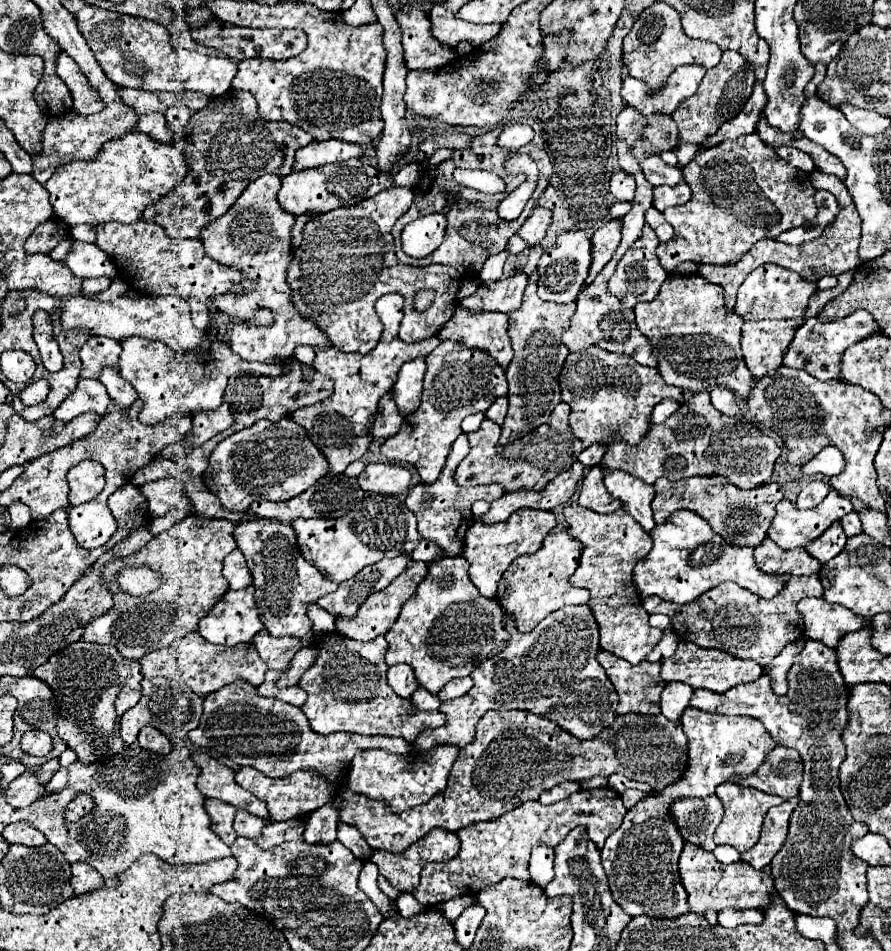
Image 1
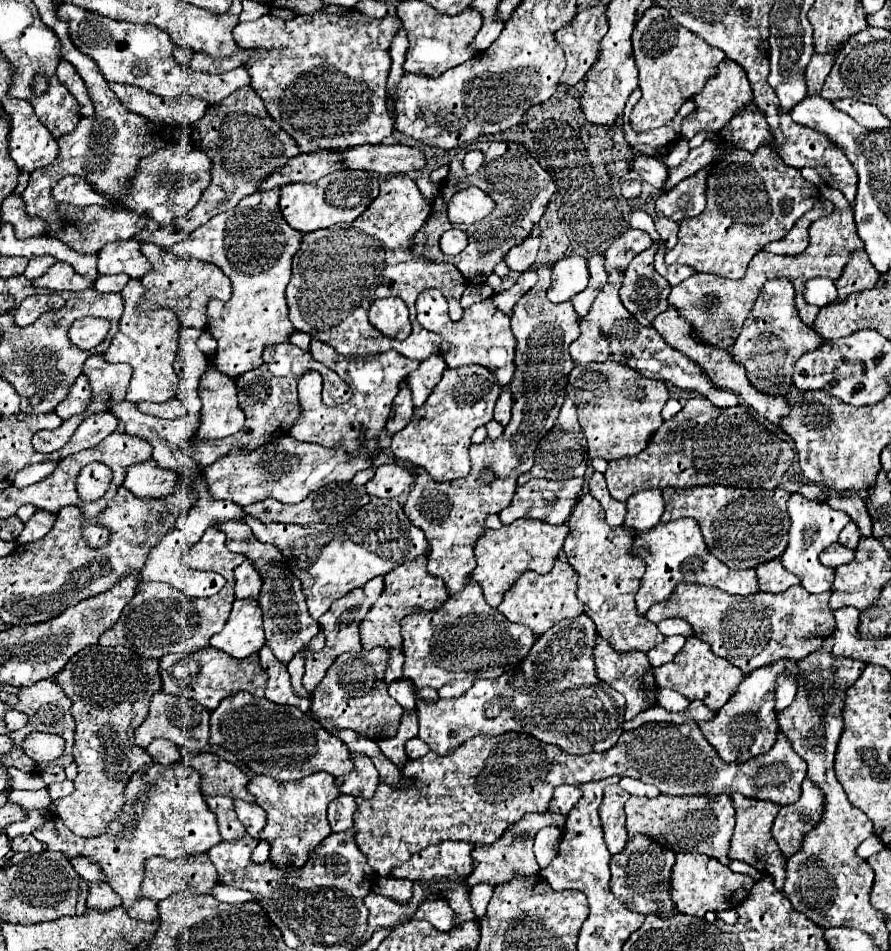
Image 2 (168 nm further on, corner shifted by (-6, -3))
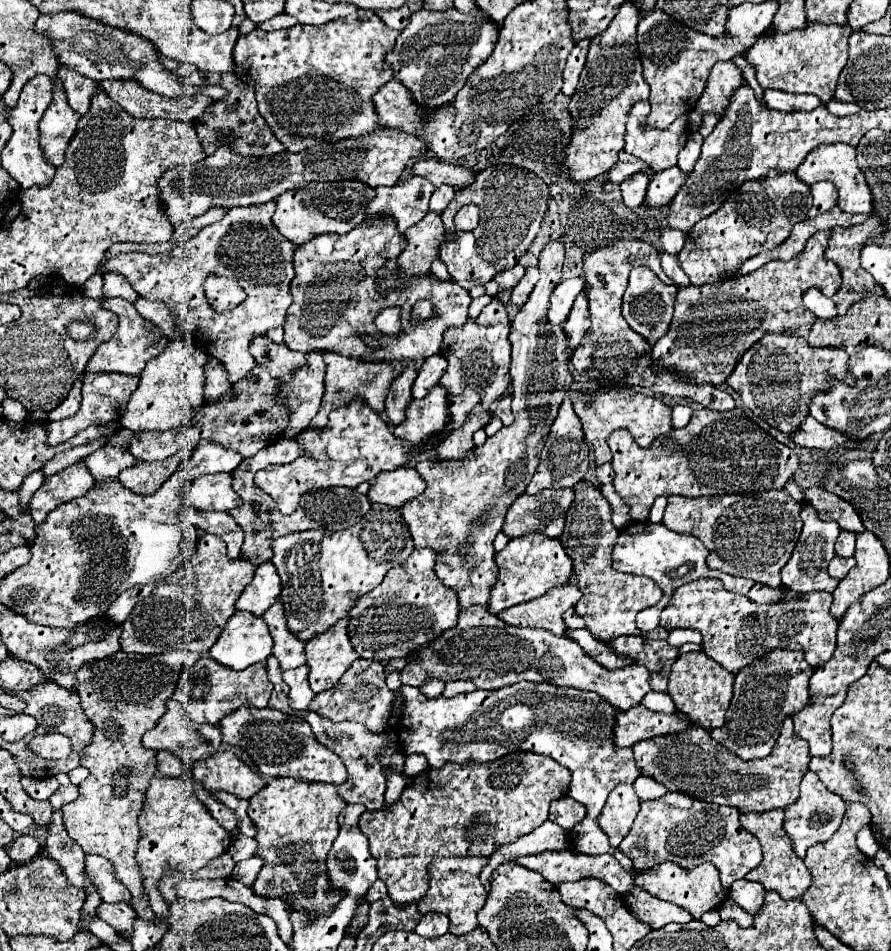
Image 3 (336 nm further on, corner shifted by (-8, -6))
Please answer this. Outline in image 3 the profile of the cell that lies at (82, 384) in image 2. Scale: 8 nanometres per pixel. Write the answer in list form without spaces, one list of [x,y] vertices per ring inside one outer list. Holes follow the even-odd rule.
[[[78,379],[78,381],[72,385],[68,397],[66,397],[56,409],[52,409],[52,411],[48,413],[48,419],[50,419],[50,421],[60,421],[60,419],[72,417],[72,415],[80,409],[80,401],[82,401],[82,397],[80,397],[80,389],[82,389],[82,381]]]

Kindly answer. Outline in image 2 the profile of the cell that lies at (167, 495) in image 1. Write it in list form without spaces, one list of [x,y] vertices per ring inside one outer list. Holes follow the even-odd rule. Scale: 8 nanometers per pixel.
[[[142,462],[130,466],[124,486],[142,498],[166,498],[176,492],[176,476],[170,470],[158,470],[154,462]]]

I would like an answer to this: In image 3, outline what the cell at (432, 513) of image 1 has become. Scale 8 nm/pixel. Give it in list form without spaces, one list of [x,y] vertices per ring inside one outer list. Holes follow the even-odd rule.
[[[548,241],[538,257],[538,269],[540,269],[540,279],[532,291],[532,297],[524,303],[524,307],[518,311],[518,315],[512,321],[510,329],[510,343],[512,343],[512,363],[510,363],[510,377],[512,377],[512,411],[516,415],[514,423],[510,427],[502,427],[494,437],[488,437],[484,445],[474,447],[466,453],[464,459],[458,461],[444,461],[444,459],[424,459],[416,463],[416,471],[424,477],[426,481],[426,491],[412,499],[408,505],[402,509],[402,517],[412,533],[414,547],[430,547],[436,551],[436,573],[438,579],[456,591],[460,599],[460,609],[468,609],[472,605],[488,605],[490,599],[490,589],[498,581],[498,565],[494,563],[494,539],[502,529],[506,511],[510,505],[526,491],[532,475],[536,473],[538,467],[538,457],[540,451],[546,443],[550,425],[556,419],[556,413],[560,409],[560,403],[564,395],[568,393],[572,385],[572,375],[568,371],[568,359],[570,359],[570,349],[568,341],[564,337],[562,325],[548,325],[544,321],[548,305],[550,305],[550,295],[554,287],[560,281],[562,273],[562,263],[564,263],[564,243],[562,241]]]

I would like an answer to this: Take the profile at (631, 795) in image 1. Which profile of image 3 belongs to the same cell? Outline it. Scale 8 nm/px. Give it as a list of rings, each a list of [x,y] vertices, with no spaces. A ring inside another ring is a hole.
[[[670,791],[658,799],[640,801],[638,817],[618,849],[632,859],[636,871],[648,871],[666,861],[672,861],[682,869],[692,869],[710,861],[720,871],[724,891],[730,891],[734,881],[744,879],[744,875],[762,861],[760,843],[740,825],[738,817],[738,809],[696,801],[686,793]]]

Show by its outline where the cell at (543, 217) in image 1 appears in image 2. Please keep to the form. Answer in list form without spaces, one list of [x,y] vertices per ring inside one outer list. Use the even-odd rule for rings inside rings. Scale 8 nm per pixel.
[[[530,234],[530,236],[526,238],[526,242],[518,244],[514,250],[510,250],[510,254],[506,256],[506,264],[508,264],[512,270],[526,272],[526,270],[534,264],[534,260],[536,260],[540,242],[542,242],[542,236],[540,236],[540,234]]]

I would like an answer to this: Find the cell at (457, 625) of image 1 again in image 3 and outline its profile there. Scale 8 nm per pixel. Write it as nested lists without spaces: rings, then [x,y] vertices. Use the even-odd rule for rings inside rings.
[[[474,605],[472,609],[460,611],[458,625],[454,629],[448,629],[442,637],[438,637],[432,645],[428,645],[428,649],[420,649],[420,653],[410,655],[408,657],[408,667],[402,671],[400,681],[402,681],[402,685],[420,687],[430,677],[438,677],[446,683],[454,681],[454,679],[468,679],[468,681],[474,681],[478,689],[488,689],[488,691],[496,691],[504,685],[514,685],[514,683],[520,683],[520,681],[574,687],[574,689],[598,693],[604,701],[608,701],[618,711],[628,711],[628,709],[640,705],[642,697],[650,691],[648,669],[644,669],[640,665],[628,665],[628,667],[622,667],[622,669],[608,671],[602,665],[598,665],[592,657],[588,657],[580,649],[580,645],[576,645],[572,639],[556,637],[556,635],[552,635],[544,629],[510,627],[504,621],[500,621],[496,615],[488,613],[488,609],[482,607],[482,605]]]

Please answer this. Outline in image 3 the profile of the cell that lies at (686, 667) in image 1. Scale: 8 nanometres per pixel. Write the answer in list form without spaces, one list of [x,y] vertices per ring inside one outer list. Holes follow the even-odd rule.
[[[702,651],[684,653],[672,665],[672,673],[668,681],[668,695],[672,697],[676,707],[684,715],[688,715],[688,719],[694,725],[700,725],[712,731],[724,725],[724,715],[732,699],[732,681],[734,681],[734,675],[726,671],[720,663],[712,661],[706,653]]]

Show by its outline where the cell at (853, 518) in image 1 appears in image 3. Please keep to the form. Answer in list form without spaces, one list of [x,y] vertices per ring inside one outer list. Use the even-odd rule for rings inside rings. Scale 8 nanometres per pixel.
[[[842,531],[838,541],[836,541],[836,555],[840,555],[840,557],[852,557],[854,555],[854,541],[856,541],[854,533]]]

